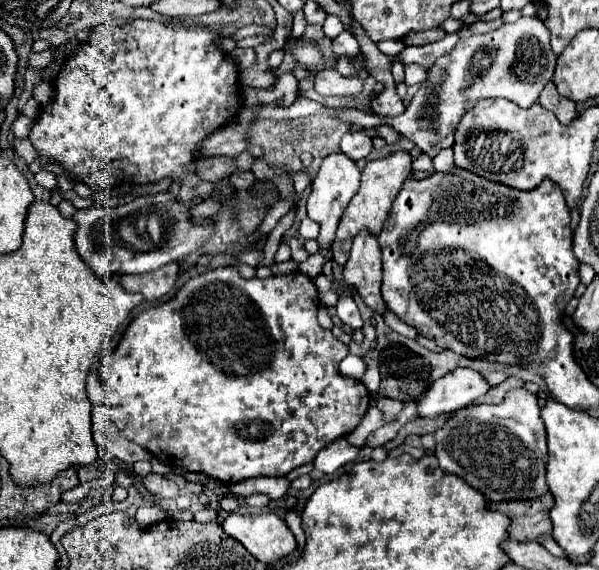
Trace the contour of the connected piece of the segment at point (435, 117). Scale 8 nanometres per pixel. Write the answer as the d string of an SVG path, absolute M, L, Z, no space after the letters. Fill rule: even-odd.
M523 16L493 32L459 40L449 54L441 56L427 70L427 80L413 94L403 114L377 116L361 110L341 110L339 118L359 128L391 126L433 158L437 152L453 146L455 128L463 118L463 112L471 110L479 100L509 98L521 108L531 108L539 100L539 92L551 82L555 64L557 56L549 46L549 30L539 18Z

